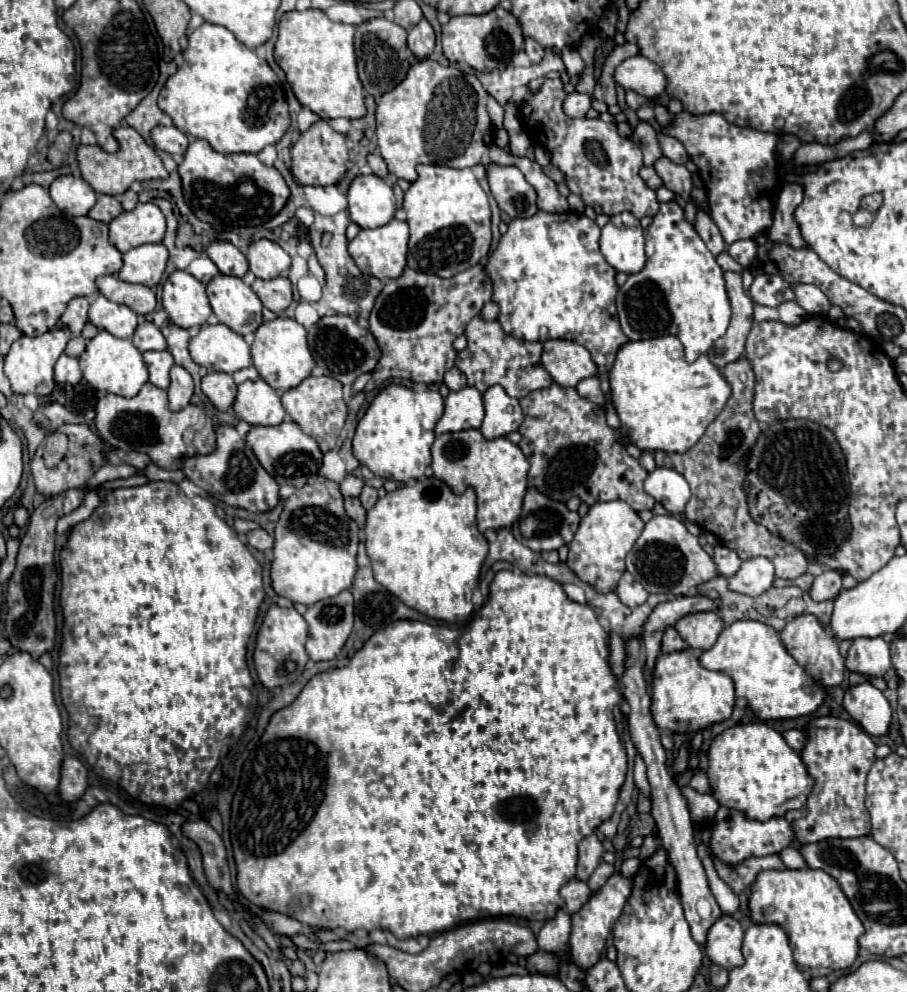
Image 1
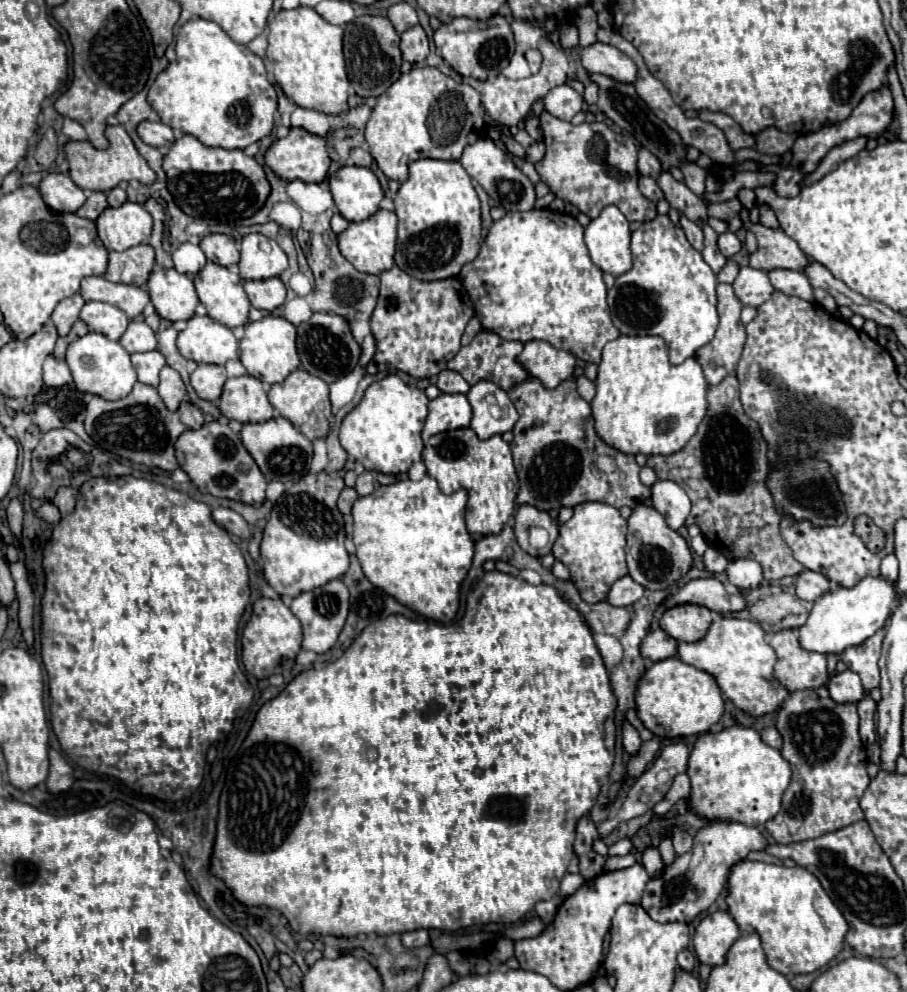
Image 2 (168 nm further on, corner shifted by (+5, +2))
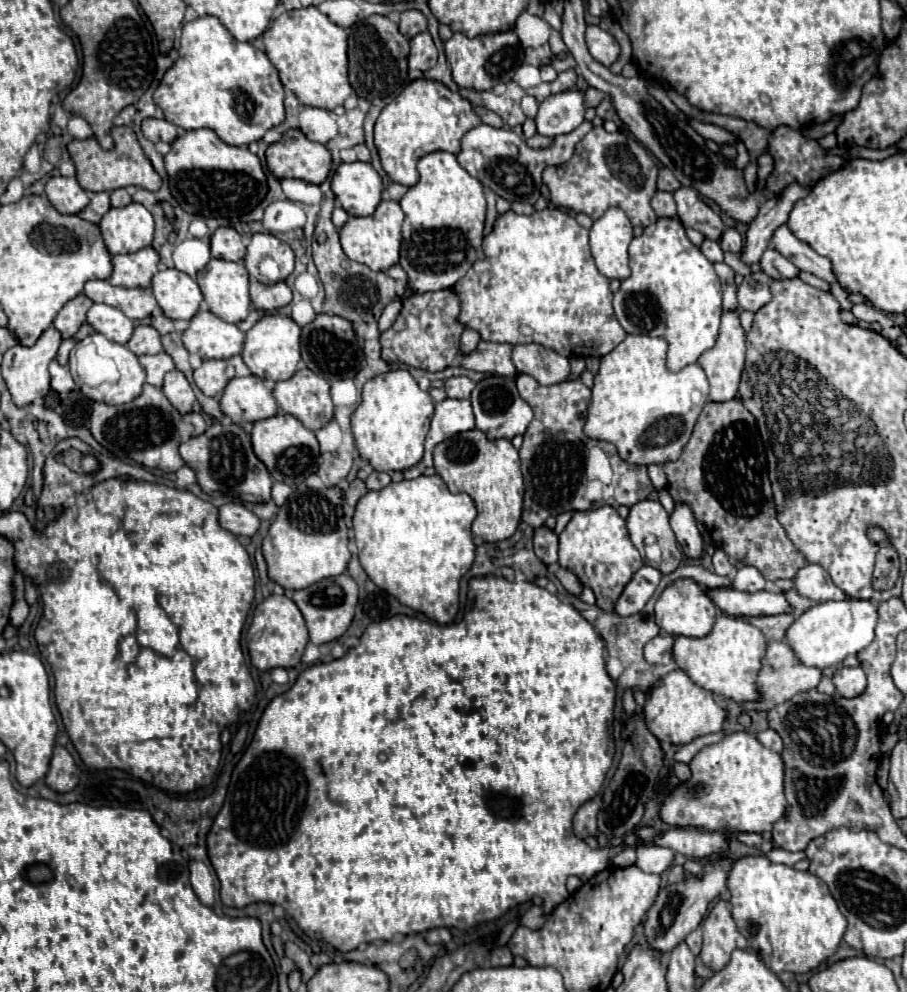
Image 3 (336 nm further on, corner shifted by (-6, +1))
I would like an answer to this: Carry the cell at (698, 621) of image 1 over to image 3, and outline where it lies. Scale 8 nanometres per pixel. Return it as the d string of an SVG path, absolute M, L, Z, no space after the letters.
M677 579L673 581L657 599L655 603L655 619L657 625L667 629L673 635L687 635L687 637L705 637L717 617L717 607L709 599L707 589L693 579Z

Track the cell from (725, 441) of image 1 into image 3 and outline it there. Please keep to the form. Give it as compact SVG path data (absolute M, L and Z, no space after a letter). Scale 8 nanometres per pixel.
M735 397L727 403L707 403L695 423L689 443L683 447L683 453L677 461L665 463L665 473L669 479L667 491L675 503L685 503L691 507L695 519L707 527L715 547L723 549L733 567L757 567L767 581L793 579L795 573L807 563L801 551L785 535L785 529L777 521L777 511L773 505L771 483L767 477L767 459L765 449L755 429L755 417L743 407L741 399Z

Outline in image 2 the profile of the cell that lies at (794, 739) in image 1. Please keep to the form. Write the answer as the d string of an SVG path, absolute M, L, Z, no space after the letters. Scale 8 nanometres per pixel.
M766 728L766 730L762 730L762 736L764 736L764 742L768 744L768 746L772 746L772 748L782 748L782 736L780 736L780 732L776 730L776 728Z

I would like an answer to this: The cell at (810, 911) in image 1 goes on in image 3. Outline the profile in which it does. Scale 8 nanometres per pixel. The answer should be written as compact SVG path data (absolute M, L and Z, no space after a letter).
M747 855L737 859L729 871L727 889L731 893L731 913L739 933L749 941L751 949L759 953L761 961L773 973L809 973L837 951L847 929L847 919L839 913L839 907L835 905L835 899L831 897L823 881L819 881L809 871L797 871L787 865L775 865L765 855Z

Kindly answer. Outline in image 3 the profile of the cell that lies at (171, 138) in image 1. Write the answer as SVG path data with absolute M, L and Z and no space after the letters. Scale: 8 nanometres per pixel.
M145 119L141 123L141 131L153 143L157 143L157 141L171 143L177 137L177 127L165 119Z

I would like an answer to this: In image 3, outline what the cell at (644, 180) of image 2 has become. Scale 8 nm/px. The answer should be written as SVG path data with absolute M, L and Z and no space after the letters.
M657 191L655 197L651 199L651 207L653 207L653 211L655 211L657 217L675 217L677 215L675 201L673 201L673 195L671 193Z

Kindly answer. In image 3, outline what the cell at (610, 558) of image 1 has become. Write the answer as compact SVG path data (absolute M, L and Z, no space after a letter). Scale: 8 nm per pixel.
M609 505L595 511L573 513L571 521L559 535L559 567L573 571L583 585L591 587L597 597L597 607L603 611L613 611L621 591L643 565L645 561L627 537L625 521L619 517L617 509Z

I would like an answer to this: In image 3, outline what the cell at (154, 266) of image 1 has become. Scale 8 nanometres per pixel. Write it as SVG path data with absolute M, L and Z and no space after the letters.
M151 247L129 255L115 255L111 263L113 275L109 283L119 287L149 287L153 275L159 271L159 255Z

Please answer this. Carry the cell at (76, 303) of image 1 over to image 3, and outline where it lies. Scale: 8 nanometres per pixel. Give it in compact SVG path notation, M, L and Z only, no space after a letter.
M77 295L75 299L71 299L71 301L59 311L59 315L55 317L53 325L57 327L57 331L61 333L63 339L73 337L73 335L79 331L79 327L85 323L85 315L87 315L87 311L89 311L91 305L93 305L93 301L91 301L89 297Z

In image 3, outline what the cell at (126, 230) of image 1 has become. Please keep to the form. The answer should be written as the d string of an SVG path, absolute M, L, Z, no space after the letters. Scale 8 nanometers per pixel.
M129 203L127 207L111 207L101 223L99 223L105 247L111 255L119 255L119 253L135 253L143 247L149 247L153 241L153 215L141 205L141 203Z

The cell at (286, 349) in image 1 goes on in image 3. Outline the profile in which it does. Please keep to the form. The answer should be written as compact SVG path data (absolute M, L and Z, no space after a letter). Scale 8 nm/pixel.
M263 315L245 333L245 345L243 345L241 357L253 375L257 375L261 379L285 381L297 371L297 363L301 359L299 337L301 337L301 327L295 325L295 321L291 321L291 317L287 317L287 315Z

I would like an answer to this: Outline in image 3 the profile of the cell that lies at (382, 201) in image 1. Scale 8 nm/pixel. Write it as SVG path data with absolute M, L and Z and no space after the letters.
M341 163L333 173L331 189L349 215L365 217L375 211L381 201L383 183L371 163Z

